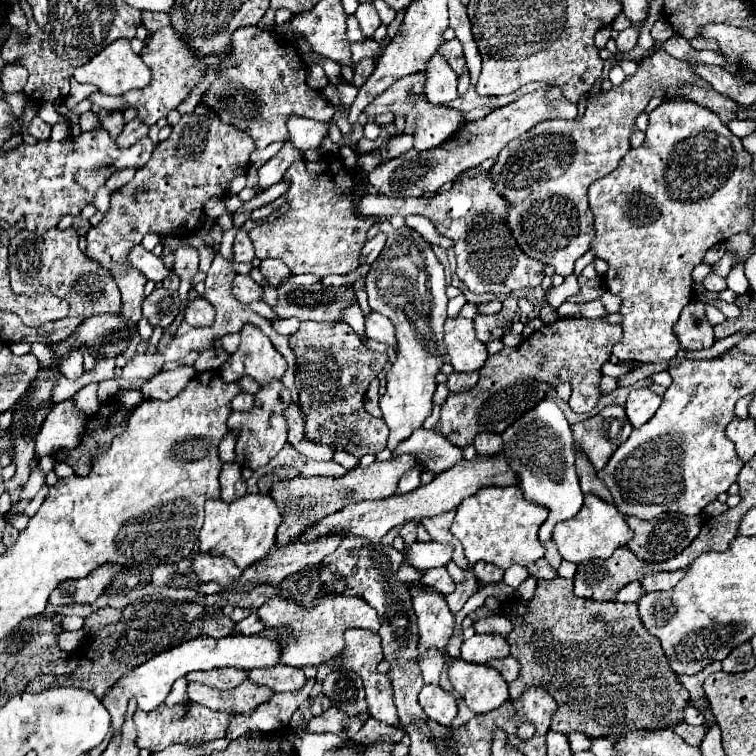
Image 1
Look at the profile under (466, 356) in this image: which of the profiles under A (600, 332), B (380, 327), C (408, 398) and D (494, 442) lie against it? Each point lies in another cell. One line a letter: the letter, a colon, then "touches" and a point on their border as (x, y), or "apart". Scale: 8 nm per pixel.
A: touches (484, 363)
B: apart
C: touches (443, 335)
D: apart

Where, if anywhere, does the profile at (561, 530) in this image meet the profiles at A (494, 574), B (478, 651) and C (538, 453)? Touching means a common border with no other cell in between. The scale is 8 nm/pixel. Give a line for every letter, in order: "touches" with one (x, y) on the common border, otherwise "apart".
A: apart
B: apart
C: touches (569, 518)

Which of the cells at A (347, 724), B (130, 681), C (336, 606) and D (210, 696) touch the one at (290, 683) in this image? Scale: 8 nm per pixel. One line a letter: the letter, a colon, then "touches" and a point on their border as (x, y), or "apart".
A: apart
B: touches (264, 667)
C: touches (290, 665)
D: touches (261, 684)

